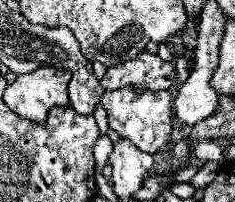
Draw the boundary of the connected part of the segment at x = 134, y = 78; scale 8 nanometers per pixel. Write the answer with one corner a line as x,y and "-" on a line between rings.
142,51
134,61
120,63
118,67
108,67
100,85
106,91
114,91
126,85
134,85
136,91
160,91
168,89
176,77
174,65
164,61
158,53

